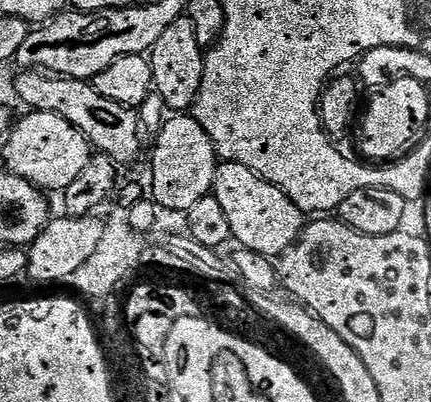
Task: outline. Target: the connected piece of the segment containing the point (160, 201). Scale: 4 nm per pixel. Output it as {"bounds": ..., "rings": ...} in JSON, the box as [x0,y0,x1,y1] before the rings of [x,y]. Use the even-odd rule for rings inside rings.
{"bounds":[152,113,219,213],"rings":[[[189,113],[166,118],[154,139],[152,198],[158,208],[187,213],[214,190],[219,166],[216,145],[201,120]]]}

